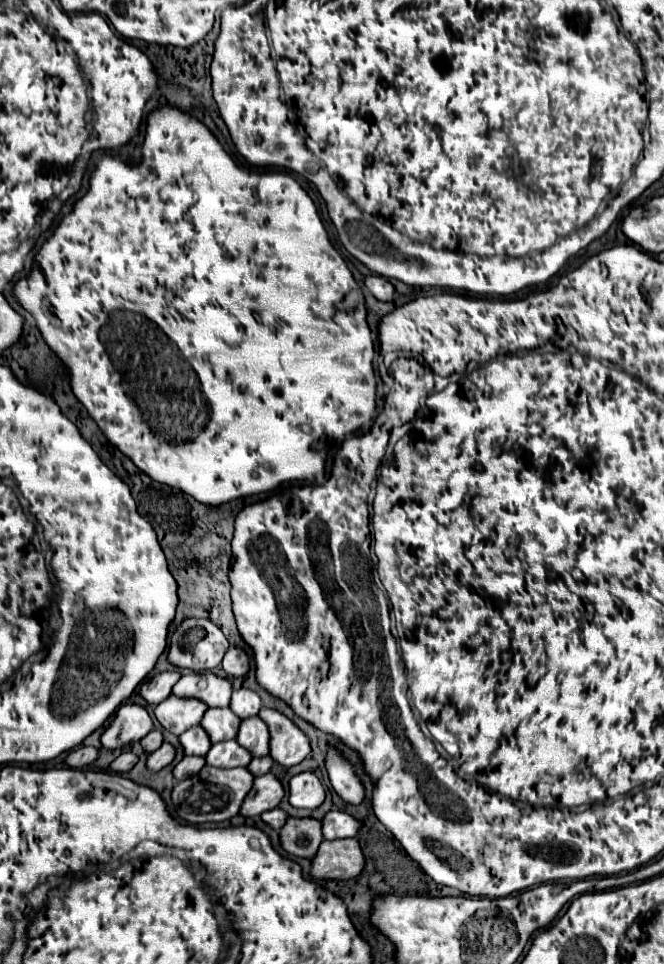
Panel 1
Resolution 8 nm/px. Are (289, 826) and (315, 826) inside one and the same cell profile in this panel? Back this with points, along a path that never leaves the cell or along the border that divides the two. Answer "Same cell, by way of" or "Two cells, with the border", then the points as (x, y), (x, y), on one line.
Same cell, by way of (302, 825)

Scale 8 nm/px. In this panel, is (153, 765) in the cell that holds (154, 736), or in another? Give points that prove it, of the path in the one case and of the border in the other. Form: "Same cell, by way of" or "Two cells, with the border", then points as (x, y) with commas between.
Two cells, with the border (147, 754), (153, 753), (154, 751), (156, 751), (156, 749), (159, 749), (160, 745), (162, 745), (162, 743), (164, 742)

